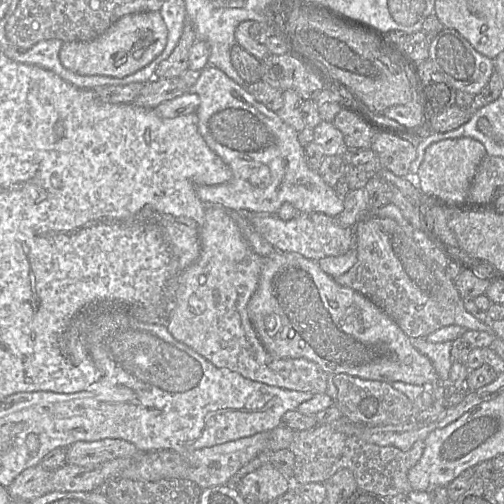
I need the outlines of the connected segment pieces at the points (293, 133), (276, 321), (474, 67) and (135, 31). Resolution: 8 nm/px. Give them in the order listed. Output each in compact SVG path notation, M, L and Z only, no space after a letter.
M207 65L201 71L197 82L188 87L187 92L198 94L200 98L196 110L200 134L232 171L232 178L226 183L196 187L196 195L204 204L242 213L276 214L282 204L289 203L300 213L321 213L334 219L341 214L344 200L336 195L335 189L327 185L317 171L309 168L305 159L305 148L298 140L299 132L286 124L278 113L258 102L245 87L212 65Z
M274 251L263 258L258 286L248 303L248 314L264 347L275 357L305 358L318 364L328 375L345 373L366 380L401 381L424 387L438 384L430 359L412 345L392 318L363 294L337 284L317 262L297 253Z
M444 27L430 41L429 59L437 71L456 89L477 95L494 72L494 61L478 51L456 30Z
M159 11L133 13L118 19L93 40L65 42L59 58L66 69L79 75L125 77L157 58L163 52L167 38L168 30Z

